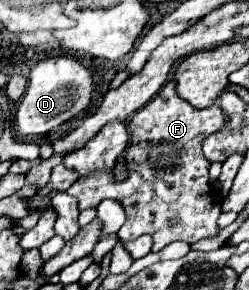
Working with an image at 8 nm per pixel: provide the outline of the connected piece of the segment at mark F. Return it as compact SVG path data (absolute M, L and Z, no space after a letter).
M169 81L129 121L129 145L123 153L127 177L117 181L113 169L95 171L81 177L81 181L77 179L67 191L79 199L79 209L87 209L89 199L109 197L119 201L127 215L125 225L119 229L119 237L127 241L150 233L153 252L174 241L192 245L199 239L215 237L221 231L217 219L221 215L223 197L217 197L211 189L209 161L201 153L201 141L217 131L219 123L225 123L225 117L217 105L195 109L177 97L175 83Z

